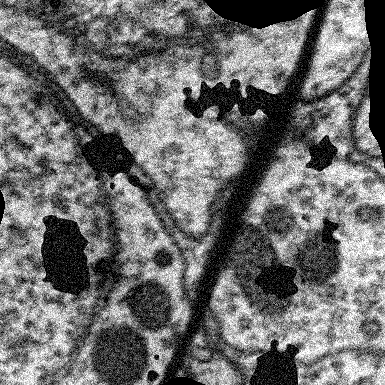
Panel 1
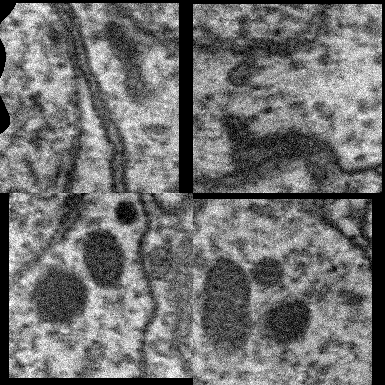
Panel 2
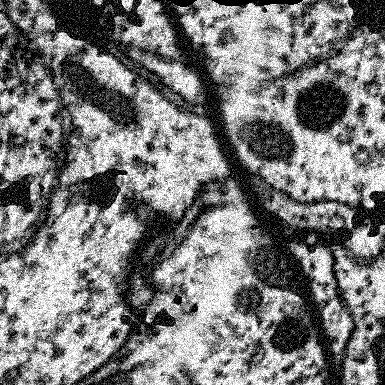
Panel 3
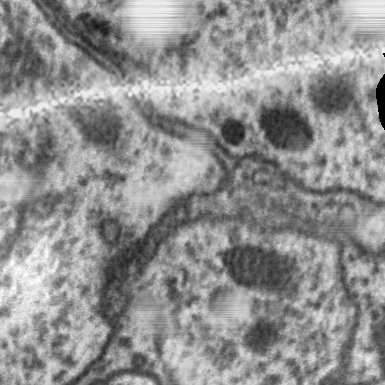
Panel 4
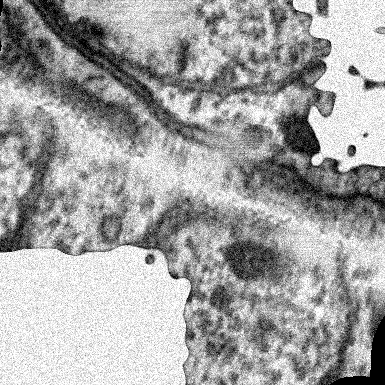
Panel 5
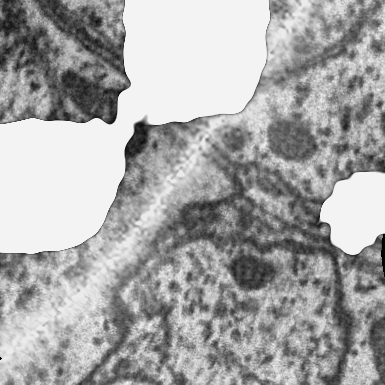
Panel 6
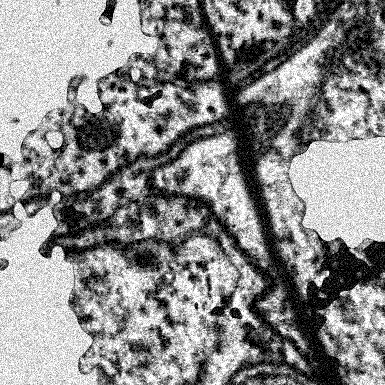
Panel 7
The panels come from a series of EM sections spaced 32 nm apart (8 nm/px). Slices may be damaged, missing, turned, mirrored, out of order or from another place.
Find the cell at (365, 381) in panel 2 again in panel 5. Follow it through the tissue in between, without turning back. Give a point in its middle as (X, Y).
(242, 308)

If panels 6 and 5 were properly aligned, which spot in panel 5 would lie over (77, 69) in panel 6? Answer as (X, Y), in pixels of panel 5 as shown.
(78, 82)

